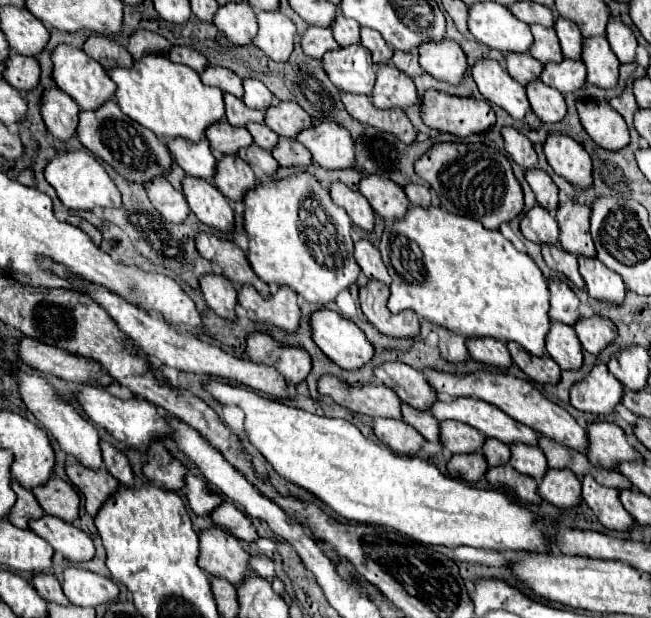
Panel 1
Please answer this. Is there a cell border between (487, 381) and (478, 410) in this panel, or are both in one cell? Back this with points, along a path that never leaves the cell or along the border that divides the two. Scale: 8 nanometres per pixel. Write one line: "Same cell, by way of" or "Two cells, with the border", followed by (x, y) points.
Two cells, with the border (455, 398), (469, 397), (483, 400), (483, 402), (499, 408), (499, 410), (505, 412), (513, 420), (528, 426), (537, 433)

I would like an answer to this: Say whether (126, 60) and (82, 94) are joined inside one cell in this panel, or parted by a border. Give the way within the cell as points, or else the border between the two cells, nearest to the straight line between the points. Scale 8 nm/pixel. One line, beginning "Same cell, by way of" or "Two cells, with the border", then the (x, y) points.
Two cells, with the border (80, 45), (82, 49), (89, 56), (91, 56), (91, 58), (93, 58), (93, 60), (99, 62), (99, 64), (101, 64), (101, 66), (107, 71)

